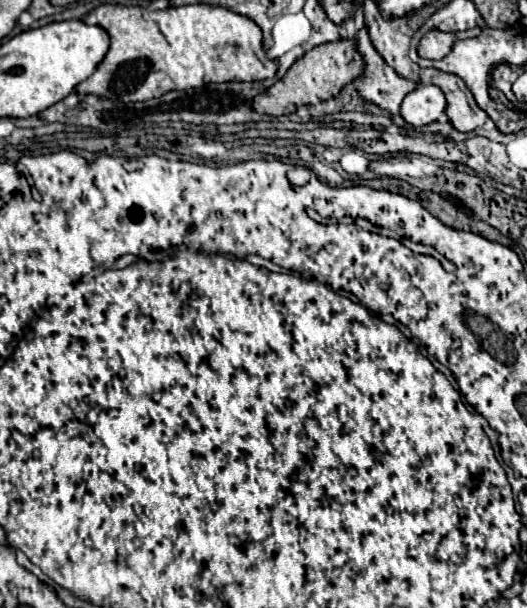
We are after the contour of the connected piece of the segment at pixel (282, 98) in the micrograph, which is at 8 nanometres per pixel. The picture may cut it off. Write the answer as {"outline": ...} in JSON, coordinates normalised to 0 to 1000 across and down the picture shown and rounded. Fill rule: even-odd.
{"outline":[[[647,64],[639,71],[605,74],[586,87],[579,87],[575,94],[567,94],[522,140],[514,140],[510,146],[480,160],[476,176],[488,186],[529,192],[529,189],[556,186],[571,173],[598,173],[617,163],[632,163],[636,156],[643,156],[651,140],[666,137],[670,127],[685,123],[685,107],[689,100],[685,100],[685,90],[677,87],[674,67]]]}

